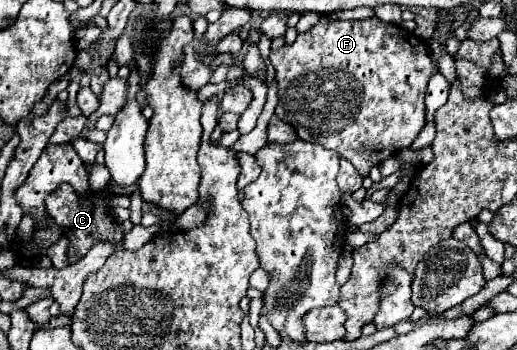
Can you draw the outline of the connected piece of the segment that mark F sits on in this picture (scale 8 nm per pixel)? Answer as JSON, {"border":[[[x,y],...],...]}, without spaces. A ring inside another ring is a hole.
{"border":[[[320,16],[320,20],[308,32],[298,34],[298,38],[296,38],[296,42],[292,46],[282,46],[280,50],[272,50],[270,52],[270,60],[272,60],[274,68],[276,68],[276,80],[278,80],[276,116],[280,120],[284,120],[286,124],[290,124],[300,140],[306,140],[306,142],[312,142],[312,144],[320,144],[320,146],[340,154],[340,158],[346,158],[348,162],[352,162],[354,168],[360,172],[360,176],[368,176],[372,166],[382,164],[386,158],[392,158],[396,152],[400,152],[402,148],[410,146],[416,140],[418,132],[424,128],[424,114],[426,114],[424,94],[426,94],[428,80],[434,74],[434,66],[432,66],[432,60],[430,60],[430,52],[428,52],[426,40],[420,40],[412,32],[408,34],[402,26],[384,24],[376,16],[370,18],[370,20],[330,20],[328,16]]]}

